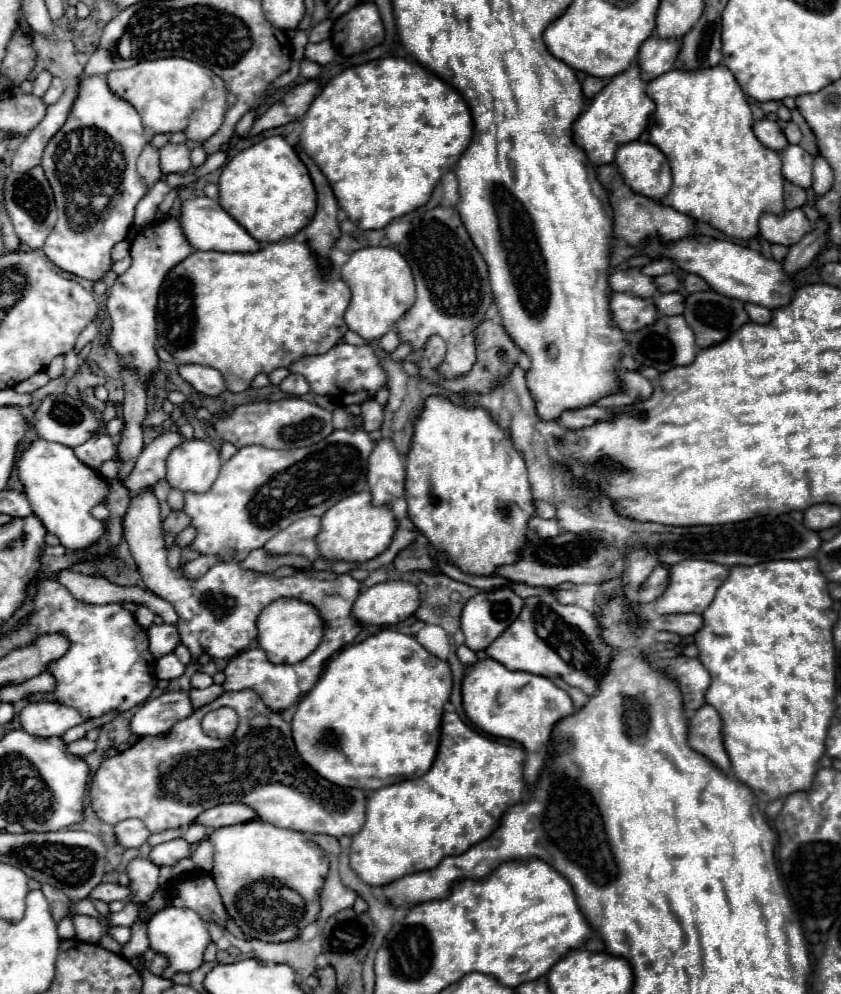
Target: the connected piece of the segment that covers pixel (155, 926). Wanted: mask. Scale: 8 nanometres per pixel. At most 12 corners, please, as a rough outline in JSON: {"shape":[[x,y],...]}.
{"shape":[[189,908],[147,922],[149,948],[169,966],[163,978],[203,964],[207,922]]}

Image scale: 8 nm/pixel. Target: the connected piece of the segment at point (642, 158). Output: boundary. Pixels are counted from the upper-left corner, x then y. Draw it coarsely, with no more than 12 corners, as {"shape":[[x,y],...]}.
{"shape":[[649,142],[615,154],[623,182],[663,200],[671,188],[667,158]]}

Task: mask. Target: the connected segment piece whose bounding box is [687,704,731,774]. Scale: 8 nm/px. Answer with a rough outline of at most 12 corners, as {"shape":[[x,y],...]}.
{"shape":[[705,704],[689,718],[689,746],[729,774],[721,718]]}

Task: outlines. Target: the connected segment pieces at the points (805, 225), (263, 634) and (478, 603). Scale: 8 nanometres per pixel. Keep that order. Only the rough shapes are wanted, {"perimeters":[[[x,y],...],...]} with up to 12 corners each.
{"perimeters":[[[801,208],[765,214],[761,238],[793,246],[813,230]],[[297,598],[271,602],[257,642],[273,664],[295,664],[323,640],[323,618]],[[509,586],[467,600],[465,646],[491,646],[525,602]]]}

